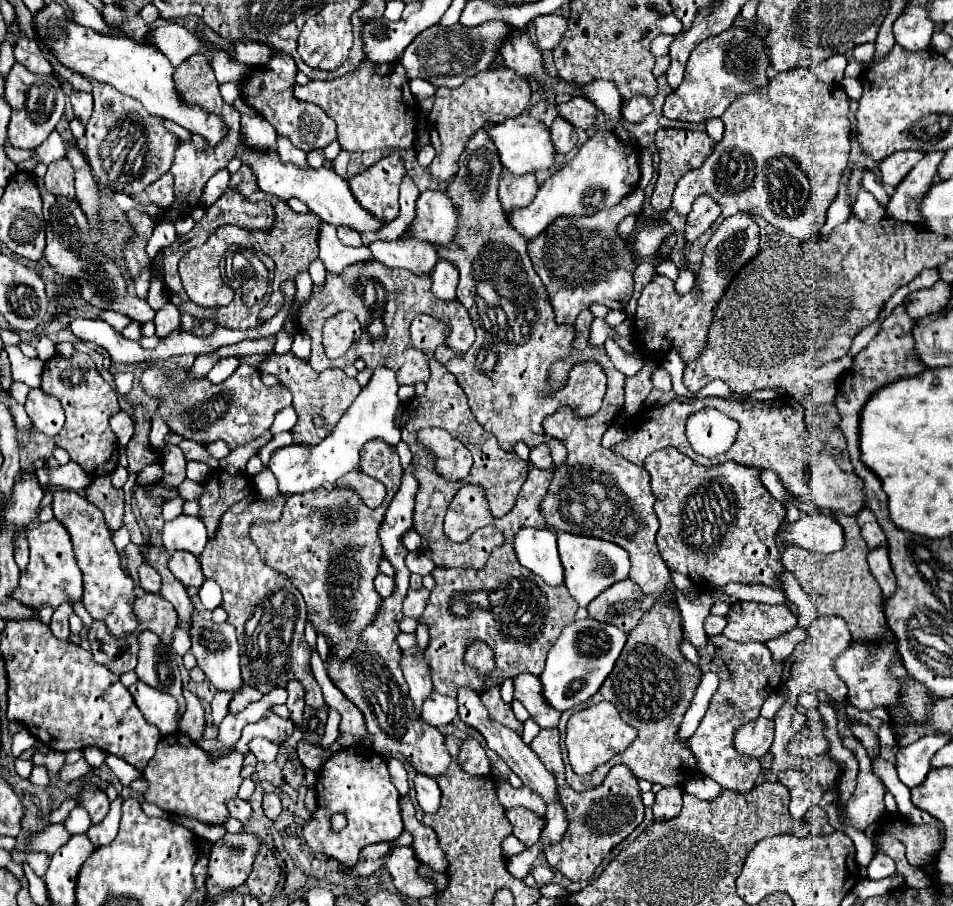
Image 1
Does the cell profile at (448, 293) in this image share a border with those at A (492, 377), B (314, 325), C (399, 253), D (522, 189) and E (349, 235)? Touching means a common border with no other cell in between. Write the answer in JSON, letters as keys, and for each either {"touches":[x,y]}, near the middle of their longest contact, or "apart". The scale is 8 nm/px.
{"A":{"touches":[457,273]},"B":{"touches":[435,295]},"C":{"touches":[434,266]},"D":"apart","E":"apart"}

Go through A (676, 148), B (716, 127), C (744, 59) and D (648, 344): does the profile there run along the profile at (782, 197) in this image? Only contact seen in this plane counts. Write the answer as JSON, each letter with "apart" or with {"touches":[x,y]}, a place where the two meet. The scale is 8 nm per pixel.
{"A":{"touches":[689,171]},"B":{"touches":[723,129]},"C":{"touches":[745,93]},"D":{"touches":[738,212]}}

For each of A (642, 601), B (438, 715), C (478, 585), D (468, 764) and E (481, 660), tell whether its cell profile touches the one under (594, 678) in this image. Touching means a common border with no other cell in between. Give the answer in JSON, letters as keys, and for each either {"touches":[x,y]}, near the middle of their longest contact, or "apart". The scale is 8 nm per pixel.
{"A":{"touches":[609,623]},"B":"apart","C":{"touches":[552,645]},"D":"apart","E":"apart"}

